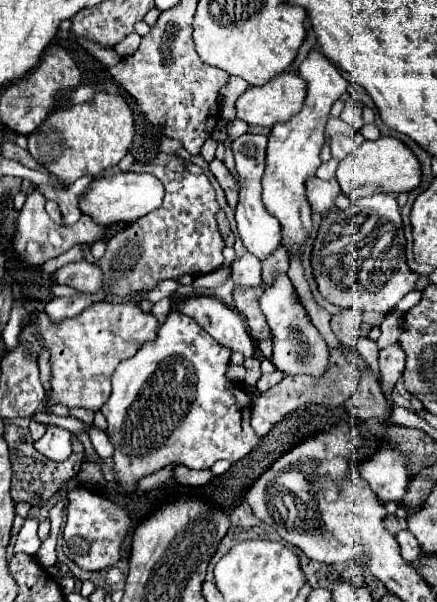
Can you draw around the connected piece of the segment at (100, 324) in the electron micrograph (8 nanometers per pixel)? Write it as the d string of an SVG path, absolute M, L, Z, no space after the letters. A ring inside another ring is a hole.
M96 302L74 318L62 322L50 322L48 314L26 324L18 334L22 346L28 354L40 356L42 346L50 352L50 388L52 396L48 404L62 404L66 408L86 408L100 410L110 396L110 378L116 366L132 358L140 346L154 340L158 332L158 322L154 314L146 314L136 304L110 304Z

